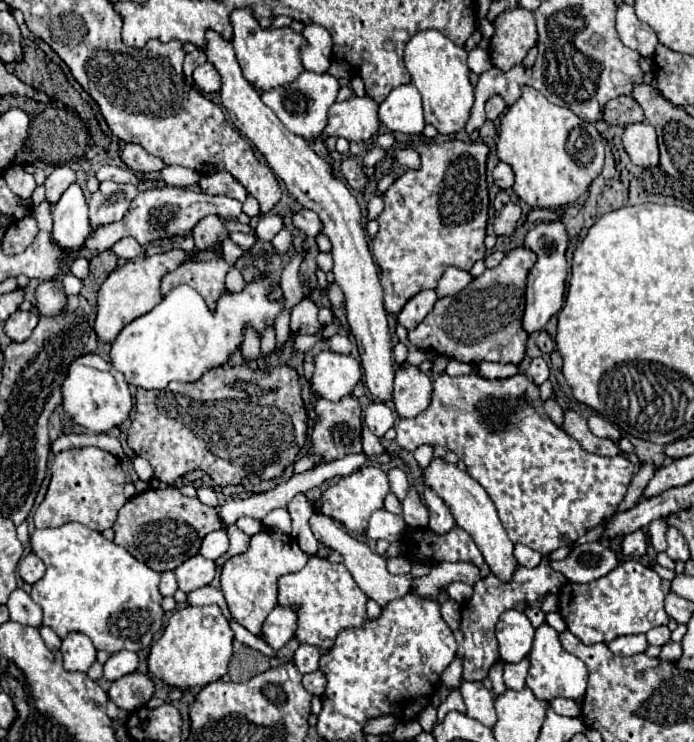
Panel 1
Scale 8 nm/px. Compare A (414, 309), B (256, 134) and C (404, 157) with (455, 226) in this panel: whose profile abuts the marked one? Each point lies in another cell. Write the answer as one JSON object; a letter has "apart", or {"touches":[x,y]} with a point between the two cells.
{"A":{"touches":[413,295]},"B":{"touches":[379,279]},"C":{"touches":[419,156]}}

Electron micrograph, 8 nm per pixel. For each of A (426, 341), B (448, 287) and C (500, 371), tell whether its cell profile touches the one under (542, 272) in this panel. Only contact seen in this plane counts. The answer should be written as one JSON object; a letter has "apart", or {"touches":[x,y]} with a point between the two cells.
{"A":{"touches":[525,289]},"B":"apart","C":"apart"}

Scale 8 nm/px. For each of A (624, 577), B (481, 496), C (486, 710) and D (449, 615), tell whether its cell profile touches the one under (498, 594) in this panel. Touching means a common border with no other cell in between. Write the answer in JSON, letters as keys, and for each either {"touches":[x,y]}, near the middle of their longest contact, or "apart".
{"A":{"touches":[562,587]},"B":{"touches":[500,577]},"C":{"touches":[473,680]},"D":{"touches":[460,618]}}

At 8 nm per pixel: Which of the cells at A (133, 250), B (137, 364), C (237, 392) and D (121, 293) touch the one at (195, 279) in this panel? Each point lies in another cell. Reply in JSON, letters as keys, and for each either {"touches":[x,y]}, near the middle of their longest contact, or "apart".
{"A":"apart","B":{"touches":[198,293]},"C":"apart","D":{"touches":[170,271]}}

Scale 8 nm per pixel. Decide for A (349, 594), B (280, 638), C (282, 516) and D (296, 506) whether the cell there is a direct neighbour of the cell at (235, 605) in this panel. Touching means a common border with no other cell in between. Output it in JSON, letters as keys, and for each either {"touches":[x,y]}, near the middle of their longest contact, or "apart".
{"A":{"touches":[287,573]},"B":{"touches":[265,619]},"C":{"touches":[275,533]},"D":{"touches":[299,545]}}

